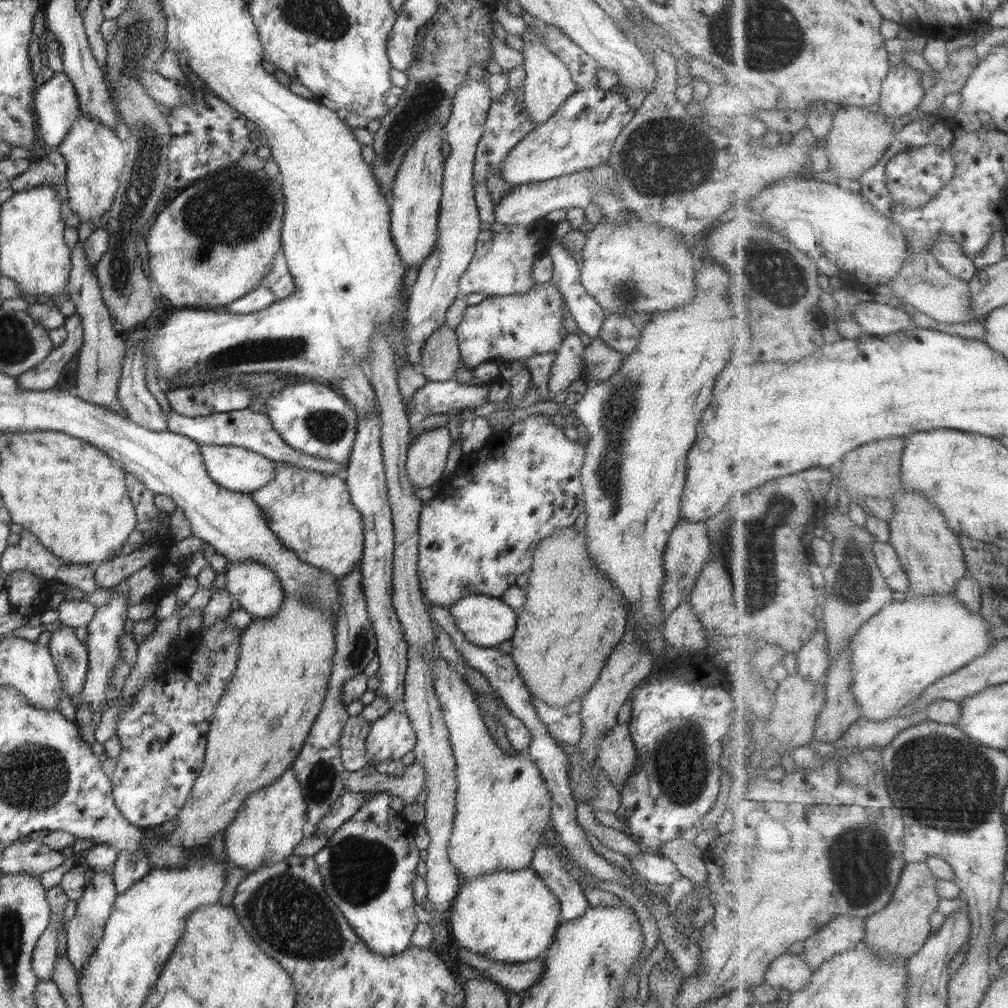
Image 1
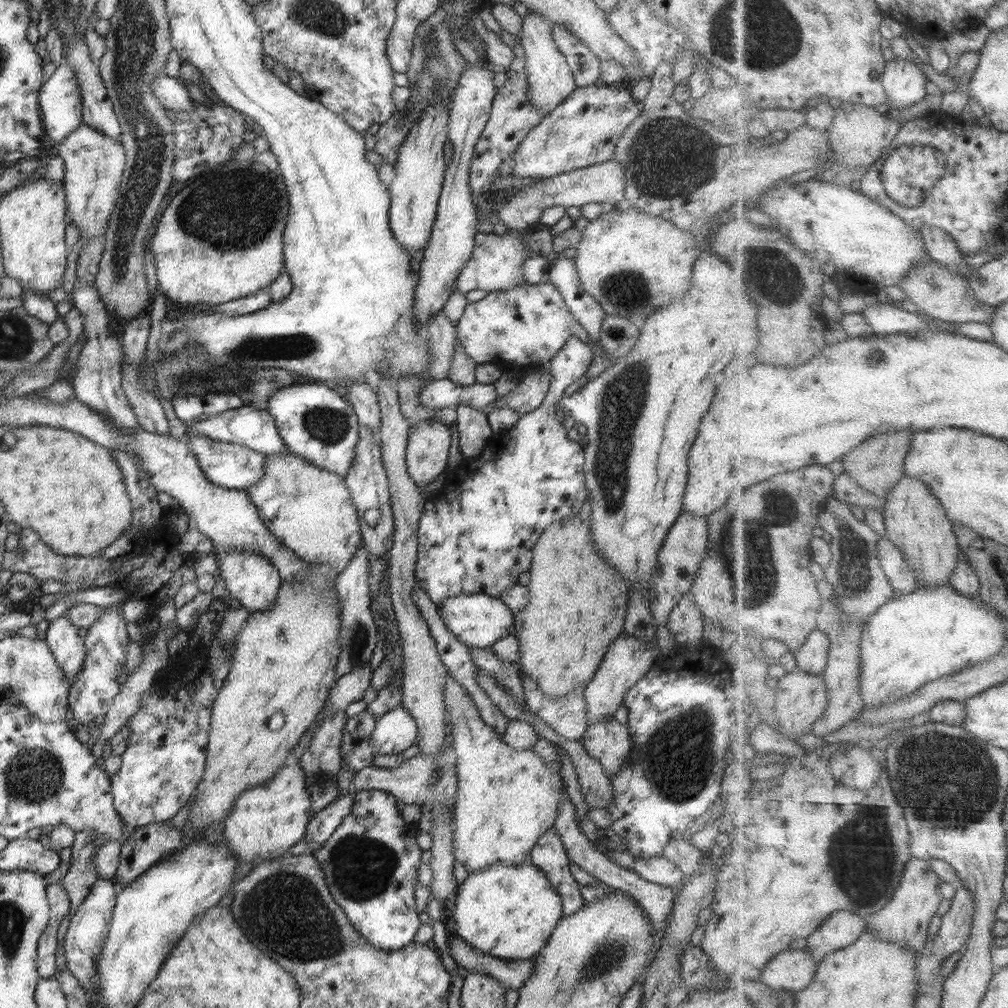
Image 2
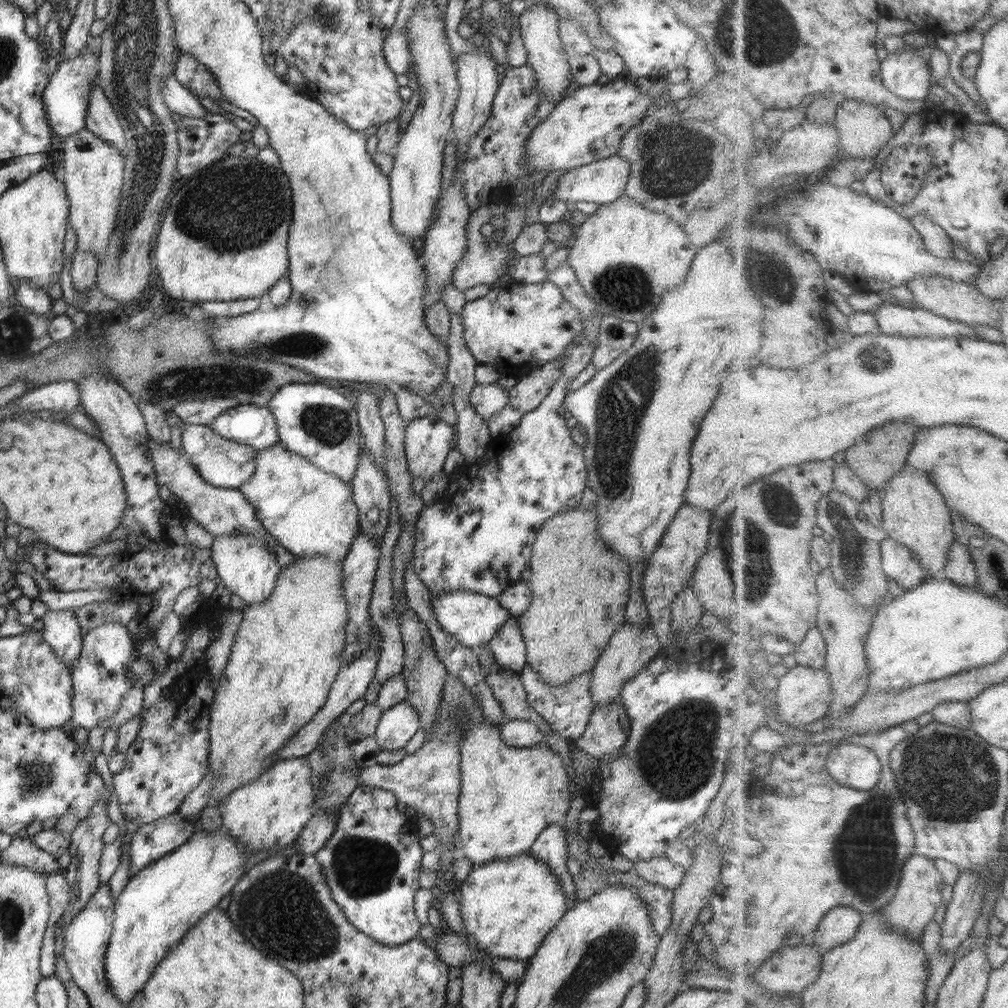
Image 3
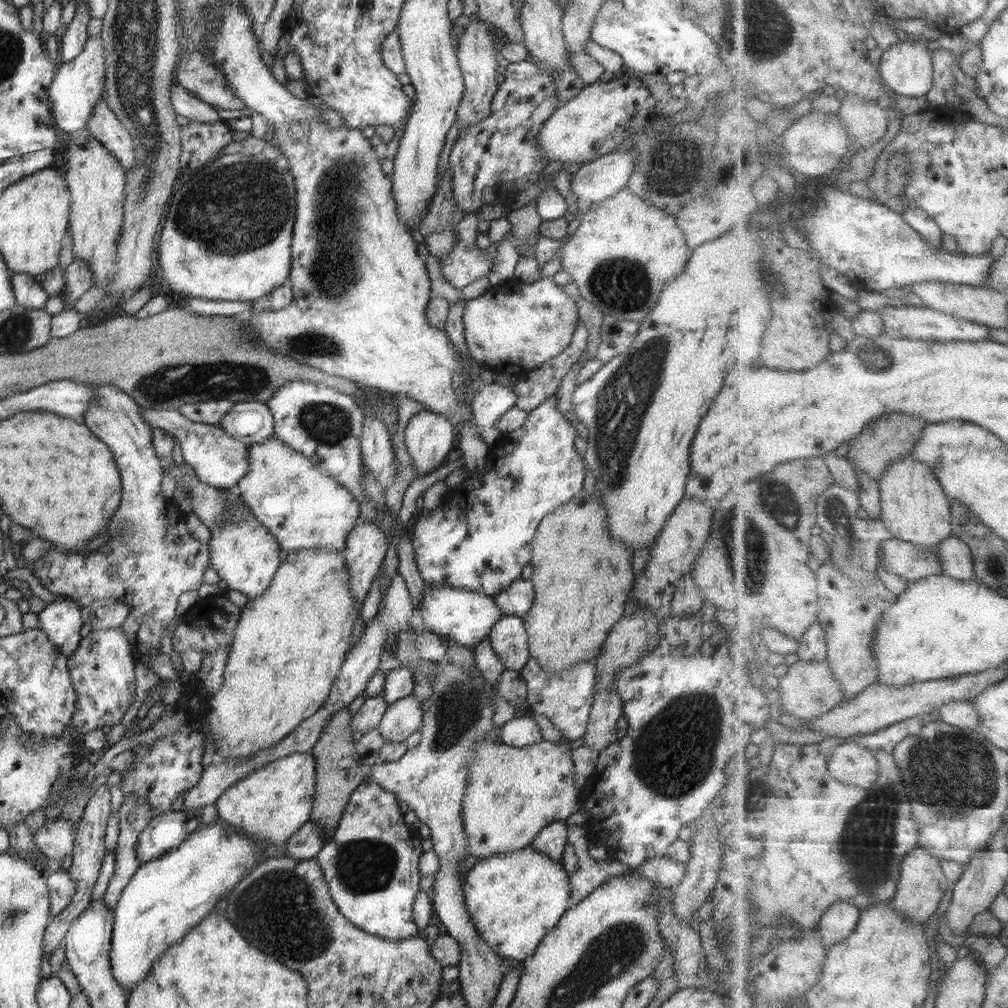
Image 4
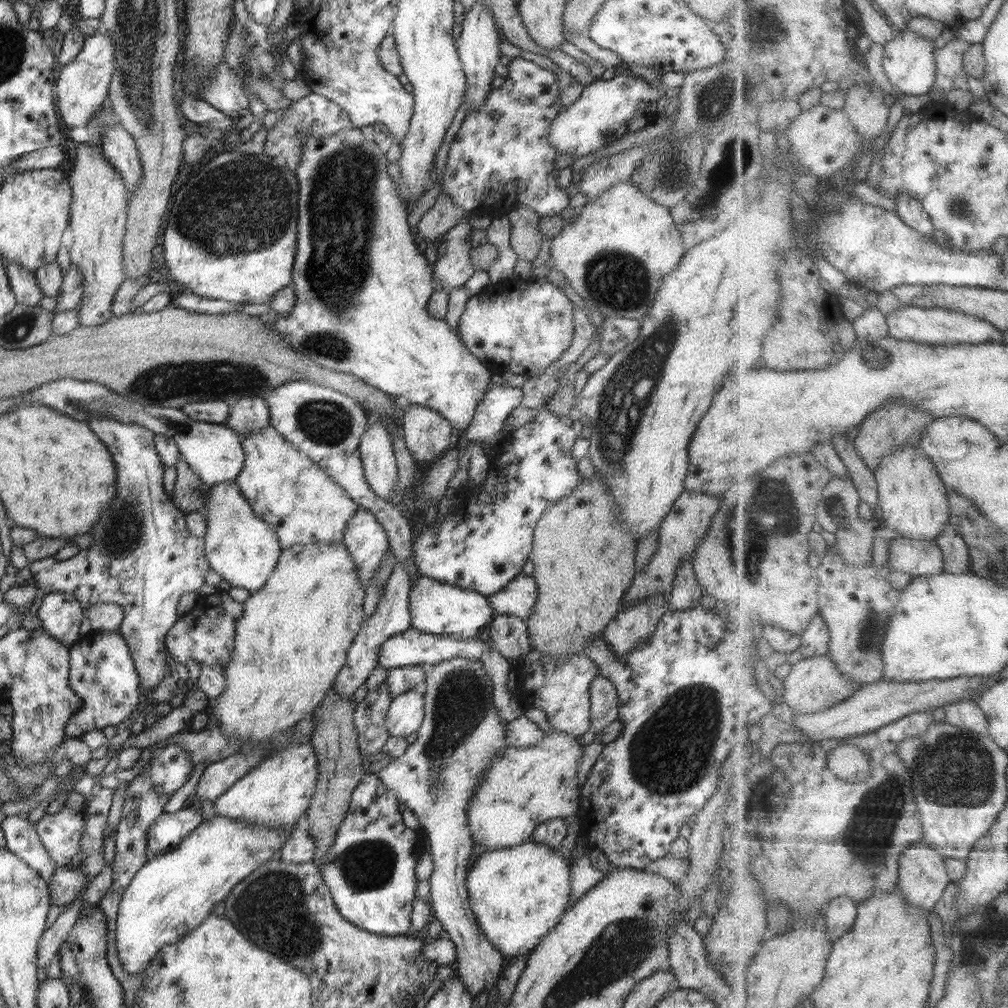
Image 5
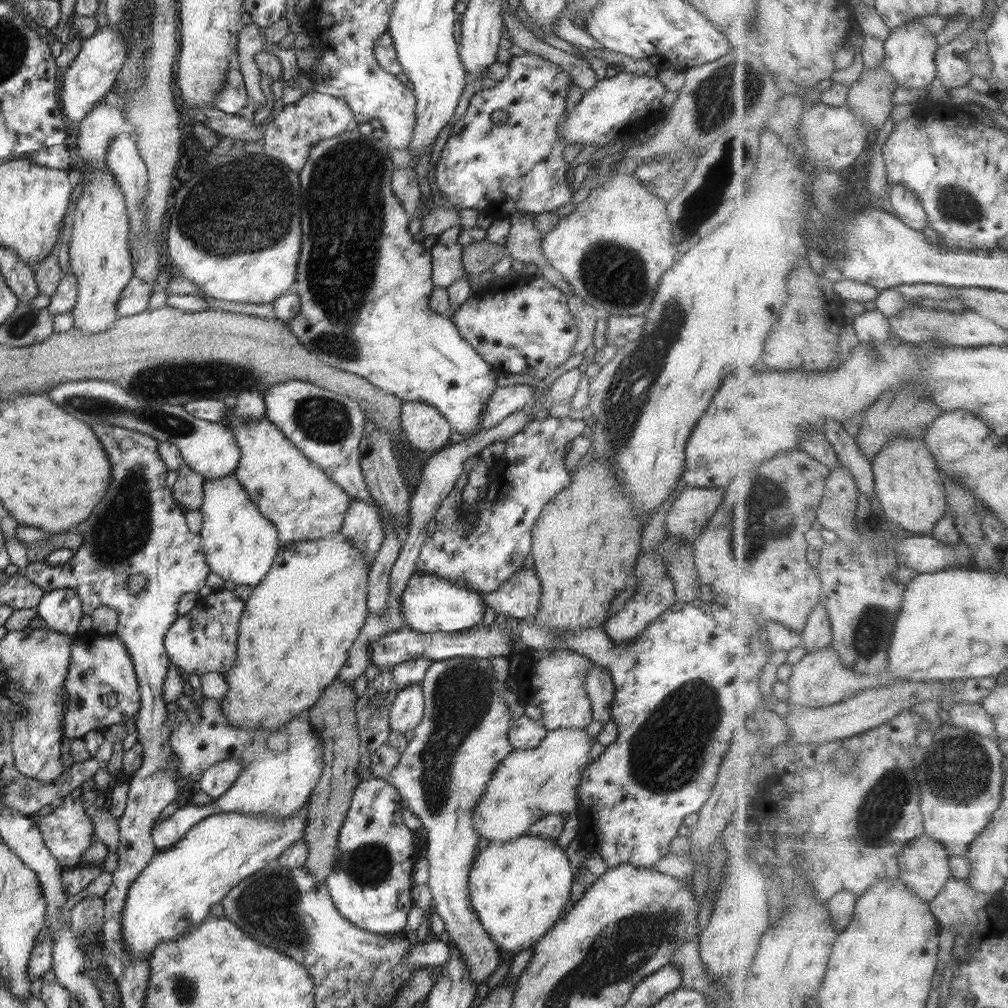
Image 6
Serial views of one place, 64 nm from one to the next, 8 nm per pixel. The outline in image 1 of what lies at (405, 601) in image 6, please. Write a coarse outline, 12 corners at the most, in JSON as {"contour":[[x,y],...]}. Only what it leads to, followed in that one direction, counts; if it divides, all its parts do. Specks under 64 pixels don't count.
{"contour":[[470,595],[447,607],[472,644],[511,640],[517,611]]}

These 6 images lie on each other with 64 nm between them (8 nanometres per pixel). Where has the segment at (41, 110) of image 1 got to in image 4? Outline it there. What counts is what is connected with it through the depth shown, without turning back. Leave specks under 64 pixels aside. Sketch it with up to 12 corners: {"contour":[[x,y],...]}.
{"contour":[[104,40],[57,63],[48,87],[63,138],[87,128],[105,97]]}

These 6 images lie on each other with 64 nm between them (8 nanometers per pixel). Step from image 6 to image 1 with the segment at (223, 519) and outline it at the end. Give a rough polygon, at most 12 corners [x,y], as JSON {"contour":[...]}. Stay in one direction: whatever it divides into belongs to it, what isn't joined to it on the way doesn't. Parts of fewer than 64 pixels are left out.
{"contour":[[258,562],[226,564],[233,599],[253,618],[282,608],[278,576]]}

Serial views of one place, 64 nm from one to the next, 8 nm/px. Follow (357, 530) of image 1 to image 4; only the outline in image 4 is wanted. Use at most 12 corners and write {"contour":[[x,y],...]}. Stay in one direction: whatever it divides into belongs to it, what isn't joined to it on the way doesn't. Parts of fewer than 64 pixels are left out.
{"contour":[[276,434],[236,484],[284,553],[343,552],[360,503]]}

